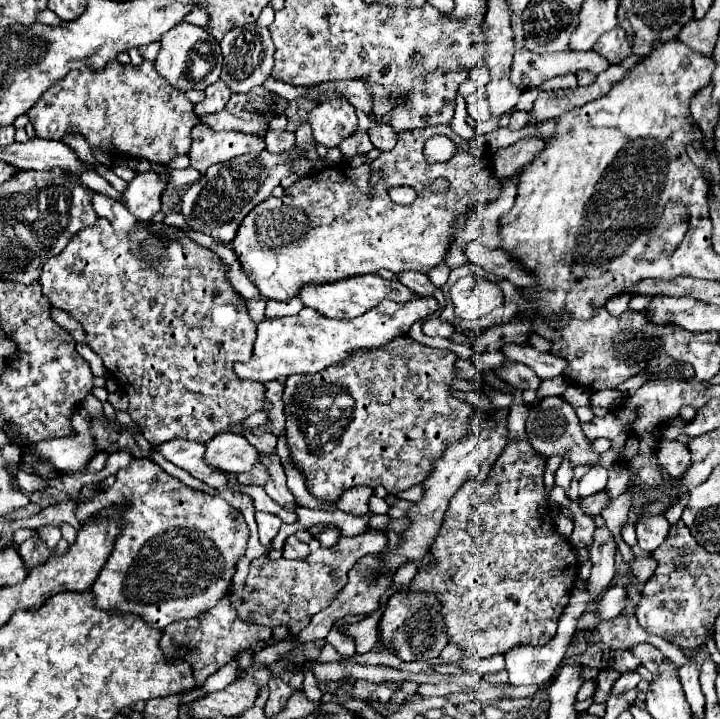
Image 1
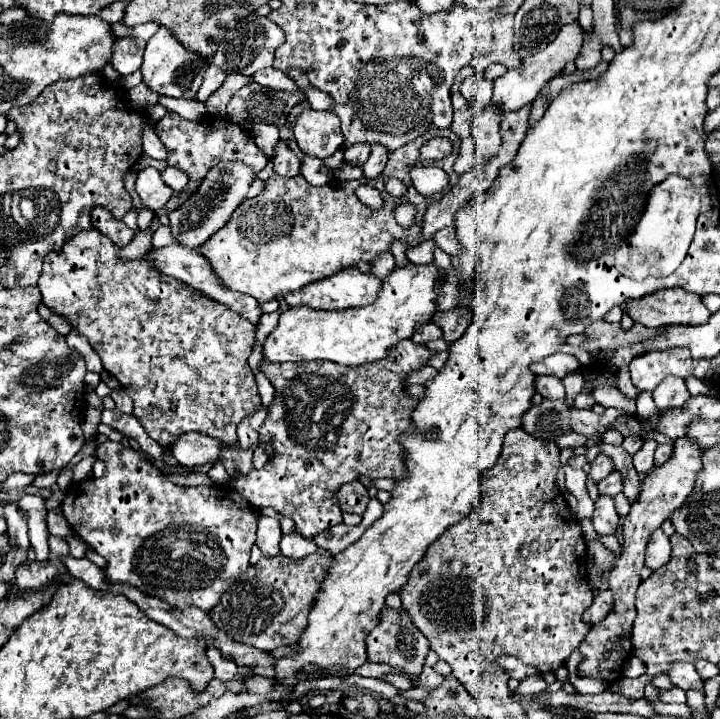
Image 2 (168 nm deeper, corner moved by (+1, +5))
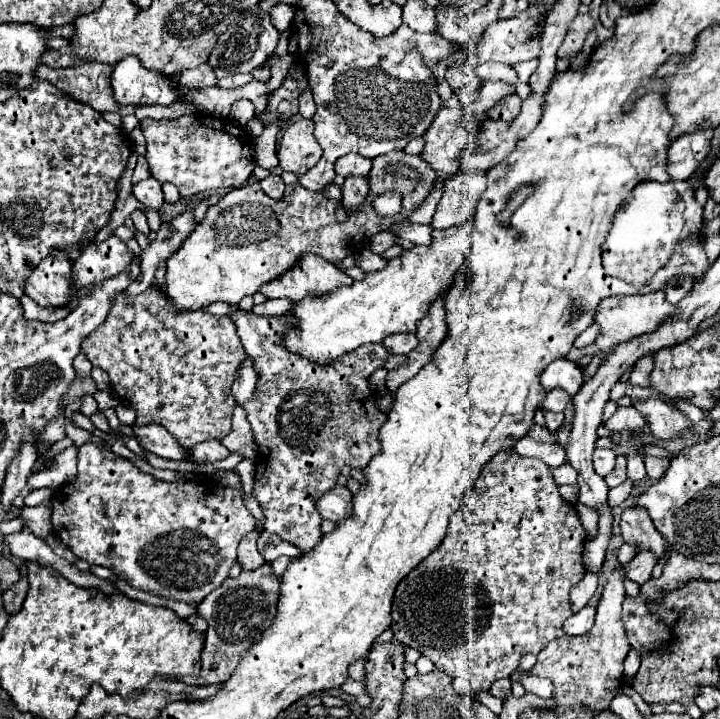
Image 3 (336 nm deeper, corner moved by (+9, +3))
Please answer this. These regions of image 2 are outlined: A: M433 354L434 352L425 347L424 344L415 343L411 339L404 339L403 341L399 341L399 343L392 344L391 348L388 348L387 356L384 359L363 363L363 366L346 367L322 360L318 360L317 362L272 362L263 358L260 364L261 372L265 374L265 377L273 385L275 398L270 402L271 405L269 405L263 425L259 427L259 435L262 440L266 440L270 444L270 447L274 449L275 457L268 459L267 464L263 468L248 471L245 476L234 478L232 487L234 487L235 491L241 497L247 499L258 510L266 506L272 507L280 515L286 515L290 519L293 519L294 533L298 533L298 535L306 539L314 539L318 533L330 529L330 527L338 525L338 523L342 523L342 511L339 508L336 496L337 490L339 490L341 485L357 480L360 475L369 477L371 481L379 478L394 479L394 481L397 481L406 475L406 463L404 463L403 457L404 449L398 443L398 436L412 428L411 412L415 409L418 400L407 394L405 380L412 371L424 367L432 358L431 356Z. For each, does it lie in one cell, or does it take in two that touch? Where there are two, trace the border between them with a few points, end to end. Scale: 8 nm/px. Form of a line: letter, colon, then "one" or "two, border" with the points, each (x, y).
A: one

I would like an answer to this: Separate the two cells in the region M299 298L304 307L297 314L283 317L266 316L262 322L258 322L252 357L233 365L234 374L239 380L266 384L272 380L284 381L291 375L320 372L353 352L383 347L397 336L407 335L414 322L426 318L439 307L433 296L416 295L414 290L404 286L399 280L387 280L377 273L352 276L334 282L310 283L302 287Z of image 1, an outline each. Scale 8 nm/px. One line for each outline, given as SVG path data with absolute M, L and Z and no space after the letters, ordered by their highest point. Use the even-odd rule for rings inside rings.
M377 273L352 276L334 282L310 283L302 287L299 293L299 298L304 303L304 307L309 306L323 316L334 319L356 318L356 316L365 314L365 312L376 308L378 304L386 300L404 303L416 299L416 297L416 292L401 284L399 280L387 280Z
M417 295L416 299L404 303L383 301L352 319L328 318L309 306L302 307L292 316L266 316L258 322L252 357L245 362L235 362L234 374L239 380L266 384L272 380L284 381L291 375L320 372L353 352L383 347L397 336L407 335L414 322L437 311L438 305L433 296Z

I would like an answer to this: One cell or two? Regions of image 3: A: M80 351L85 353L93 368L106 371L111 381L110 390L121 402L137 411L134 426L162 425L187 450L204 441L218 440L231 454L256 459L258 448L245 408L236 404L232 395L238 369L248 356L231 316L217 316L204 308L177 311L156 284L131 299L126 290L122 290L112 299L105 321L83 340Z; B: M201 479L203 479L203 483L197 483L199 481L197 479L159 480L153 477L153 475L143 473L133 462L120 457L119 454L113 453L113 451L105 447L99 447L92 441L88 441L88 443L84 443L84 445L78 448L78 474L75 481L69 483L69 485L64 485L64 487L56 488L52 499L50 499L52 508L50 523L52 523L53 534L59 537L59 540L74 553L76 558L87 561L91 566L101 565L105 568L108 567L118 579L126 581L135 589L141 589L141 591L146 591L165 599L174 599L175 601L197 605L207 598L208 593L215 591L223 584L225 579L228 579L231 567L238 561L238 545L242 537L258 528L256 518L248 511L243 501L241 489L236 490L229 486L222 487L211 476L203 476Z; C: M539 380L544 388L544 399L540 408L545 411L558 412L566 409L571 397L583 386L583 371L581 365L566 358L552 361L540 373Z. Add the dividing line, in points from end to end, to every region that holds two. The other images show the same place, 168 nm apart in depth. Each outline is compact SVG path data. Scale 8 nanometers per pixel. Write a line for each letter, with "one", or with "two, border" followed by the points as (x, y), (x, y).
A: two, border (235, 403), (230, 432), (221, 440)
B: one
C: two, border (545, 390), (560, 387), (571, 396)

